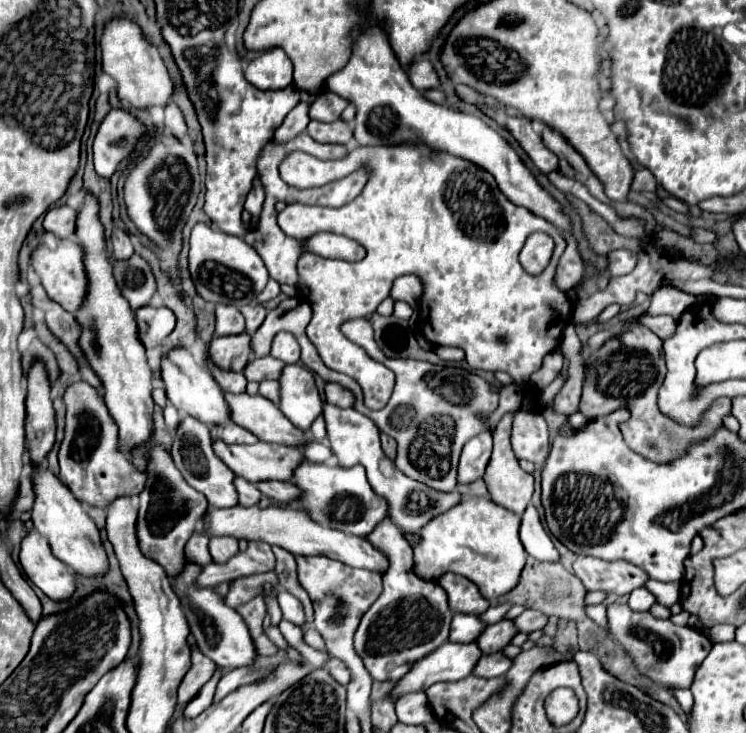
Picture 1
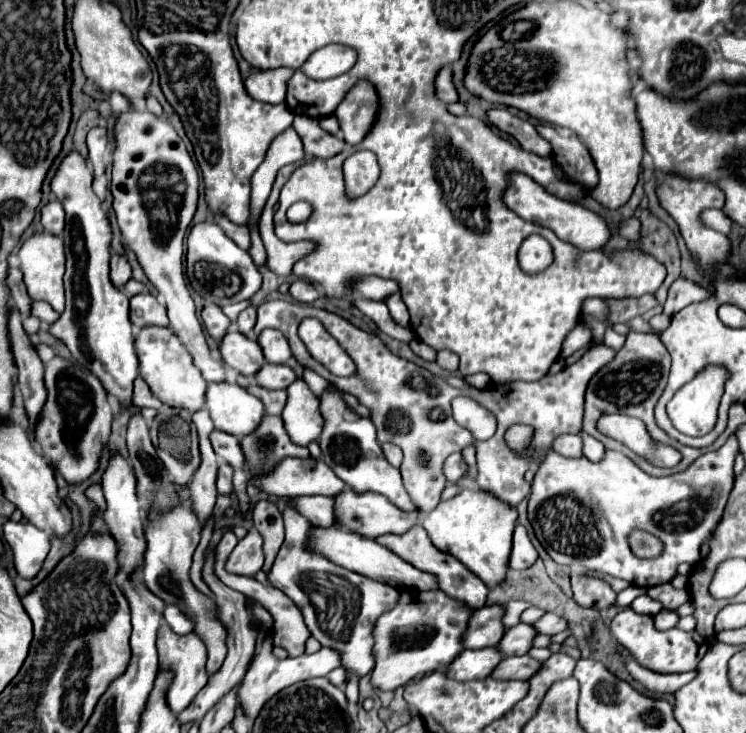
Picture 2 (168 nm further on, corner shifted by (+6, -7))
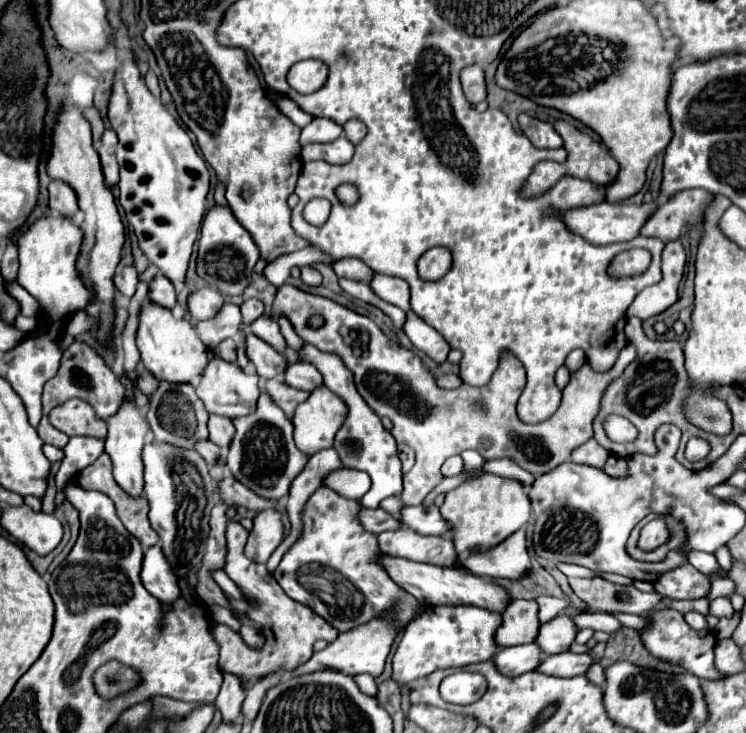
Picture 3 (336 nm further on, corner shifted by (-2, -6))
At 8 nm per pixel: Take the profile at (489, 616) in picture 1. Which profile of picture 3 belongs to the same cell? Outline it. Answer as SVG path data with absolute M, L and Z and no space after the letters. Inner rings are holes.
M540 596L538 600L538 606L540 606L540 622L548 622L556 616L562 614L562 610L566 610L570 606L568 600L562 600L562 598L554 598L554 596Z

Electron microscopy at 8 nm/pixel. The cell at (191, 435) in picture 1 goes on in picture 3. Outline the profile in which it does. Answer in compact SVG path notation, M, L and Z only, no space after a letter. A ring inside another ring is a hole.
M160 380L158 388L150 396L146 418L158 442L170 442L180 448L192 448L196 440L208 438L208 412L202 400L196 396L194 384L168 384L166 380Z

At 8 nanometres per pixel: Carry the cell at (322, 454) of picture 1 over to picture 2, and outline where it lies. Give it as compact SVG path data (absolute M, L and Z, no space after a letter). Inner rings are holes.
M266 415L260 427L242 439L242 451L252 475L270 471L284 457L310 457L306 447L290 441L282 419L272 415Z

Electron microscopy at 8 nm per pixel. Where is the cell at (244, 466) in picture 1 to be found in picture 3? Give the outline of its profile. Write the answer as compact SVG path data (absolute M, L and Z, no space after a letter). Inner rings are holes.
M340 468L340 470L334 470L324 480L324 486L332 488L334 492L338 492L340 496L346 496L350 500L360 500L364 496L364 492L368 492L370 480L368 480L366 472L352 470L352 468Z

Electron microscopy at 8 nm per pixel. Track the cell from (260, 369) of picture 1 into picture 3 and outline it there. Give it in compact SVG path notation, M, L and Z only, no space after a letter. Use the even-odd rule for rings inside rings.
M308 362L290 364L290 366L286 368L284 380L286 380L286 384L290 384L292 388L300 388L300 390L306 390L306 392L312 392L312 390L316 390L318 386L324 384L322 374L320 374L312 364L308 364Z

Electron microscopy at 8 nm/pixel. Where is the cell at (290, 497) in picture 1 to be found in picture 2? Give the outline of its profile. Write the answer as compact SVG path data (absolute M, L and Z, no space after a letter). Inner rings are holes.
M304 495L304 497L292 497L288 499L288 505L296 509L302 517L308 517L314 527L332 527L334 525L334 513L332 513L332 497L324 495Z

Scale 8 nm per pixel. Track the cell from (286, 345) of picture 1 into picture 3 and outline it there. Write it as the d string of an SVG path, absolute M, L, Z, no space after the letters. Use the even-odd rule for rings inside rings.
M262 314L260 318L256 318L256 320L250 324L250 330L252 330L258 338L262 338L264 342L268 342L272 348L276 348L278 352L284 352L284 350L286 350L286 340L284 340L284 336L280 334L280 328L278 328L276 318Z

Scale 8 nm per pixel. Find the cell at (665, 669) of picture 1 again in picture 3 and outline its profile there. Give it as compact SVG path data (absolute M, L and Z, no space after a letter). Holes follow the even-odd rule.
M658 610L654 612L652 616L652 626L642 630L642 642L646 644L646 648L658 656L658 658L664 658L672 664L678 664L682 666L684 670L696 674L698 678L702 680L720 680L724 678L716 666L714 666L714 634L710 630L694 630L694 628L688 628L684 616L676 610Z

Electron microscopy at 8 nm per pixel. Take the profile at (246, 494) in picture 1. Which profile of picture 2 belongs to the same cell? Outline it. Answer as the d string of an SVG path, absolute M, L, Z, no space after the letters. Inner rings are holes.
M226 463L220 465L216 487L218 487L220 495L230 495L234 491L234 487L232 487L232 467L230 465L226 465Z

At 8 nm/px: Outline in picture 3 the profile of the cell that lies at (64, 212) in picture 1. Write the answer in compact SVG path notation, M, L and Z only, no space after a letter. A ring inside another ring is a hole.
M52 180L48 184L48 194L50 194L50 210L58 212L62 216L74 216L78 212L78 200L76 200L76 192L60 182L60 180Z

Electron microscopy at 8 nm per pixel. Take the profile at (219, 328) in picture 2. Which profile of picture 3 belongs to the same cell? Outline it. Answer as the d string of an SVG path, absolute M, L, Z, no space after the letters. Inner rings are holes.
M200 288L188 296L188 314L196 320L212 318L224 304L224 298L216 288Z

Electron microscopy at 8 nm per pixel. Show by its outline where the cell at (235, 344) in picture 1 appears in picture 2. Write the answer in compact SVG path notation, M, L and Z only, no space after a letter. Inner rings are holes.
M230 331L220 343L222 361L238 373L250 377L264 365L264 355L256 339L250 339L238 331Z

